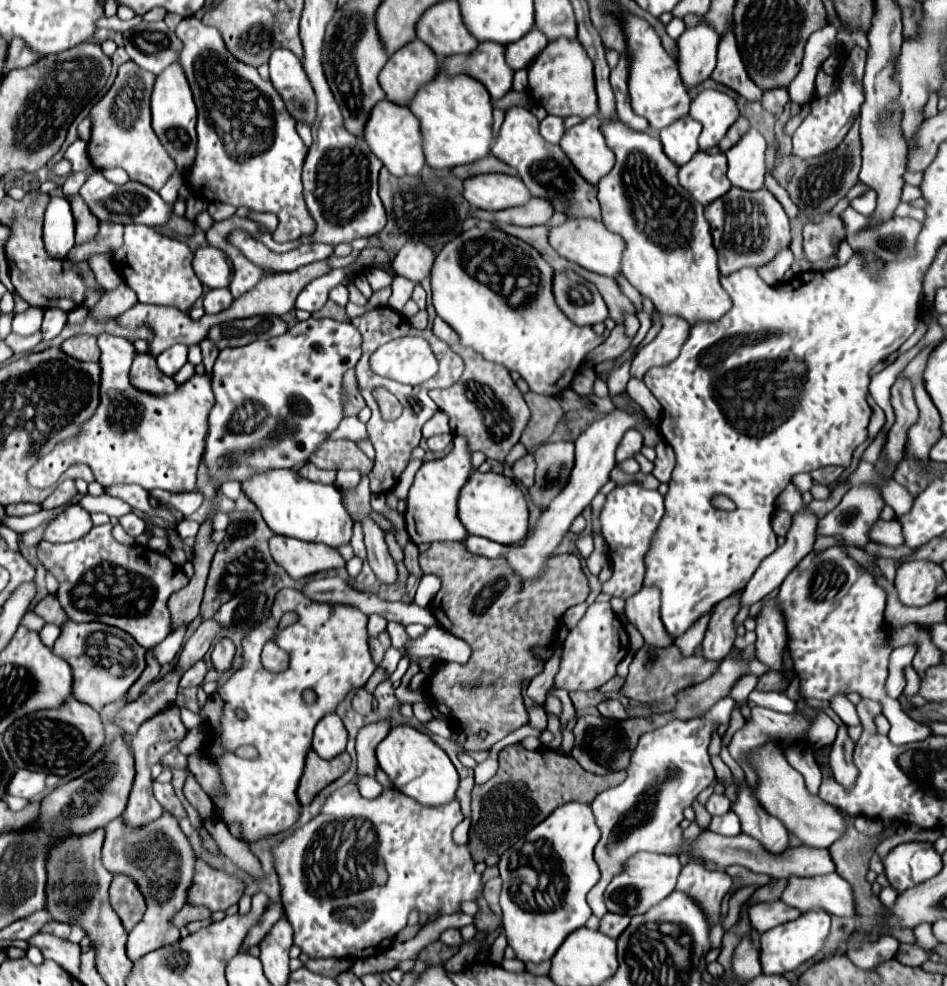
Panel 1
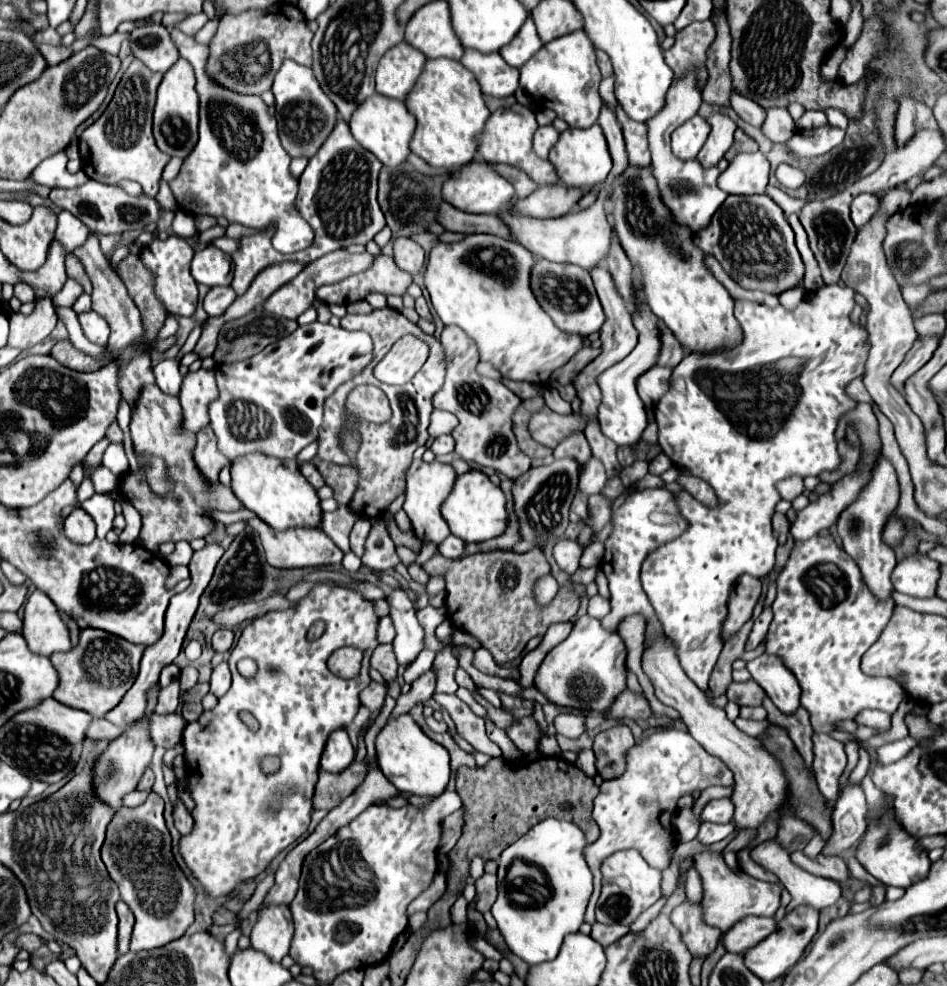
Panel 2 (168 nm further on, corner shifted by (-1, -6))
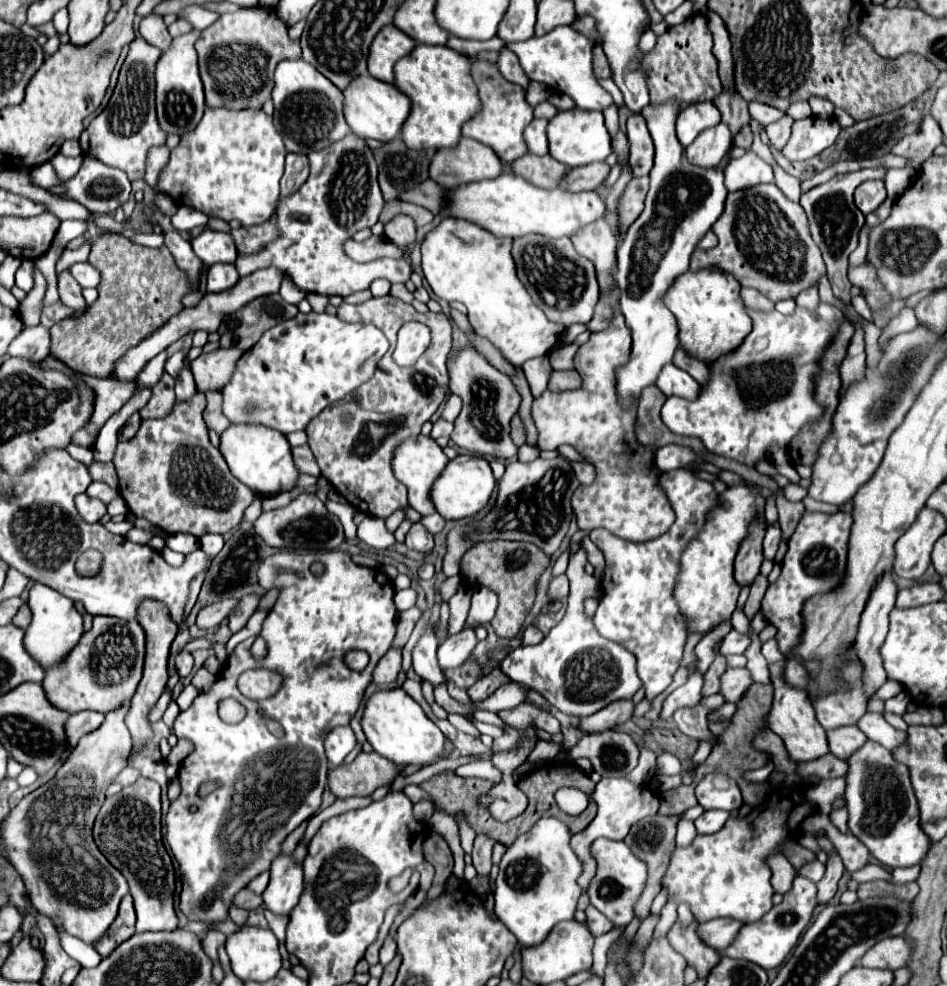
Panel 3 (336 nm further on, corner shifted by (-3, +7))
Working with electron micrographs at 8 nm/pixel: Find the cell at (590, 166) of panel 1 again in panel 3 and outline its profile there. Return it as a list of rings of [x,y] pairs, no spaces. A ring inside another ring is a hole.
[[[579,107],[569,111],[559,111],[547,127],[549,135],[549,153],[557,161],[561,161],[567,167],[581,167],[589,165],[593,161],[605,161],[611,153],[611,137],[607,133],[607,127],[603,123],[601,111],[581,111]]]

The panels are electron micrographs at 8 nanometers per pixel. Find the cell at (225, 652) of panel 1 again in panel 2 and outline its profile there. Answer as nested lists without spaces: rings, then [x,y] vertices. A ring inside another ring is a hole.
[[[219,628],[213,638],[211,638],[211,646],[215,652],[227,652],[233,646],[233,632],[227,628]]]

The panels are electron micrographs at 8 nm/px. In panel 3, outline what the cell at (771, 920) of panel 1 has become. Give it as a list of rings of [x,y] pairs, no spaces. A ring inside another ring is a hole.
[[[711,919],[705,925],[699,923],[697,933],[701,933],[701,941],[707,947],[713,947],[717,951],[723,951],[733,943],[733,937],[743,927],[743,923],[733,919]]]

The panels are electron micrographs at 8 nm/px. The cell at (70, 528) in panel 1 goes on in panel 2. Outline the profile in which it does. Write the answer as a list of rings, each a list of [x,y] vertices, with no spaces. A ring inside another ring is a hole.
[[[77,508],[65,520],[63,534],[75,544],[91,544],[95,540],[95,522],[83,508]]]

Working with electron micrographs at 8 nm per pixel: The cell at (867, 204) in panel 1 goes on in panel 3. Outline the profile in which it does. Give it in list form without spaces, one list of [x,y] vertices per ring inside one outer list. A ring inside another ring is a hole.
[[[865,181],[855,189],[855,205],[863,215],[875,211],[885,201],[885,185],[883,181]]]

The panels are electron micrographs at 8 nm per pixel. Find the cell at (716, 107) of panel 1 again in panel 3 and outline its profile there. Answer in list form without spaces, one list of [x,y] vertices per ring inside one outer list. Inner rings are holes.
[[[725,123],[705,129],[693,145],[685,149],[685,157],[699,167],[715,167],[731,145],[731,133]]]

